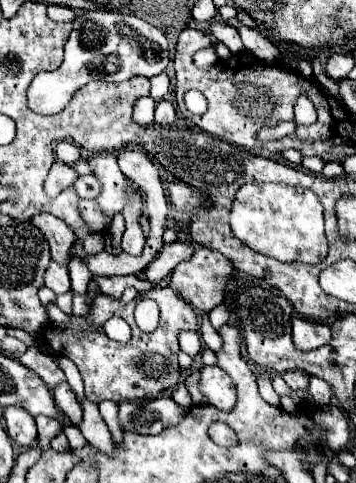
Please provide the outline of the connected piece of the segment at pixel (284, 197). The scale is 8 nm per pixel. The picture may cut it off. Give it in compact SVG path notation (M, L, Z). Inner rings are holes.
M244 184L234 198L230 228L234 236L254 252L282 262L318 264L328 254L322 204L314 192L286 184Z

